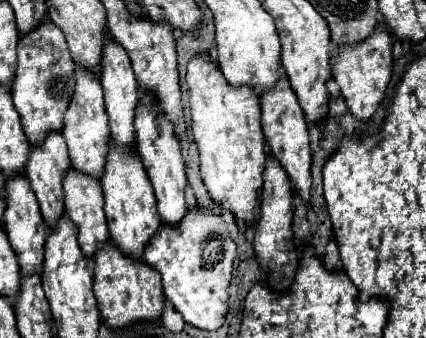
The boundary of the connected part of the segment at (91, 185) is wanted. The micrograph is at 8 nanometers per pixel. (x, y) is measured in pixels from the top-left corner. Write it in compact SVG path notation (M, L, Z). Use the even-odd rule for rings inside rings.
M69 170L65 174L63 180L63 188L65 188L65 214L69 216L69 220L77 226L77 240L79 246L83 250L83 254L87 258L93 258L95 252L109 240L109 230L107 230L107 220L105 220L105 212L103 212L103 192L101 192L101 184L91 178L91 176L83 176L77 170Z

